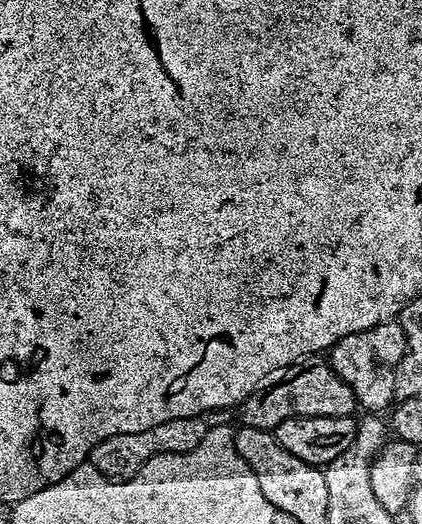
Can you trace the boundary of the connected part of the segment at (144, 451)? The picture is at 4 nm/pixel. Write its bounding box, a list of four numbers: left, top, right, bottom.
[89,416,208,480]

